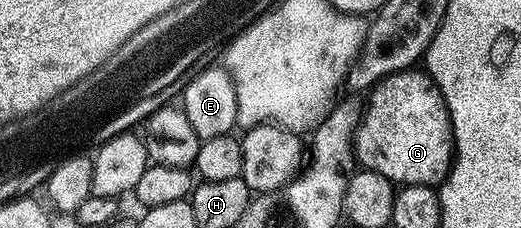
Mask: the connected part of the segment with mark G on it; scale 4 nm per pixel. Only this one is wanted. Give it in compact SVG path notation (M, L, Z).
M400 71L387 76L367 93L368 104L366 100L366 107L355 133L355 159L361 169L376 171L396 186L405 184L439 186L447 178L454 159L452 119L435 80L427 71L416 71Z

